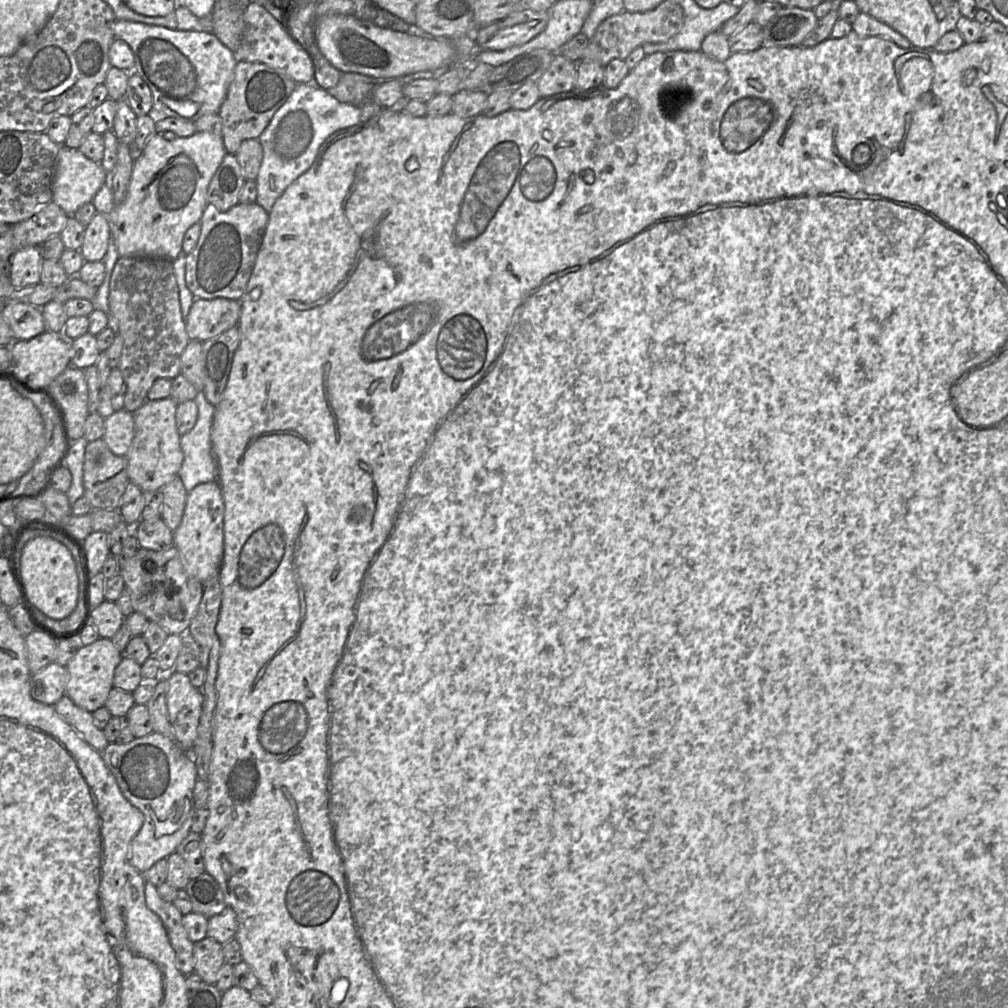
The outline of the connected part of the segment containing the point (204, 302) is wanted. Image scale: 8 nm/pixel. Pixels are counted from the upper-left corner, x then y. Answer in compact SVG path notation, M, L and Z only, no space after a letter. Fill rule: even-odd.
M196 298L186 319L190 340L204 342L238 326L240 303L227 298Z

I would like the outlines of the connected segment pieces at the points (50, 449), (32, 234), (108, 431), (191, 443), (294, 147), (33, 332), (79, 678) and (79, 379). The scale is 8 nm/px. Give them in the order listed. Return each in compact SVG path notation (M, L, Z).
M22 388L17 392L30 399L40 411L45 427L45 447L32 467L18 480L18 485L12 492L22 496L35 496L39 495L38 491L45 484L50 483L51 473L57 466L64 443L58 417L47 397Z
M51 201L30 218L13 224L14 249L17 250L25 246L40 247L49 238L61 233L68 216Z
M114 411L105 418L102 439L117 456L126 457L134 438L134 412Z
M203 391L197 393L194 401L198 406L197 422L188 433L183 434L180 437L180 445L184 459L178 472L178 476L181 478L181 481L188 492L198 484L218 480L218 466L211 443L211 428L216 406L212 405L207 400Z
M297 84L258 138L263 159L255 179L256 203L269 213L285 189L312 165L324 141L335 131L360 122L360 107L340 102L323 88Z
M6 302L1 314L7 320L14 340L28 340L46 330L41 308L21 302Z
M100 637L89 645L81 645L65 666L67 670L66 695L79 707L93 712L105 706L113 685L114 672L124 653L117 649L111 638Z
M70 365L46 386L59 409L66 433L74 440L84 437L84 426L89 415L84 370Z

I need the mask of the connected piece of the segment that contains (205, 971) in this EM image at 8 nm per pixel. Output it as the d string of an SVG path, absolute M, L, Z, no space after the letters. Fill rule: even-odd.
M210 937L194 943L194 971L201 980L214 984L217 973L225 963L222 944Z

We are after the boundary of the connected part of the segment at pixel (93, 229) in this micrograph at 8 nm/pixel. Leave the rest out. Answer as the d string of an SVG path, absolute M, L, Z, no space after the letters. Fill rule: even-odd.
M96 211L88 226L85 227L84 240L79 249L85 262L101 261L106 255L110 236L107 215Z

